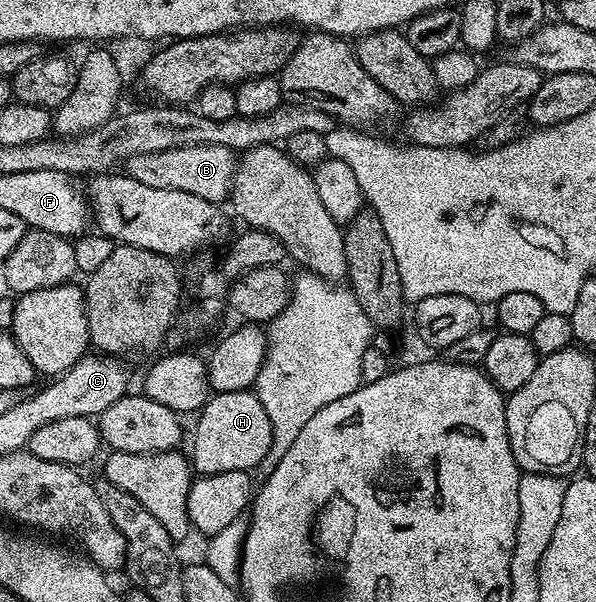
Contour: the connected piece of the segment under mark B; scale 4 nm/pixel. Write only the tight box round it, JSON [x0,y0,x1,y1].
[125,144,237,205]

